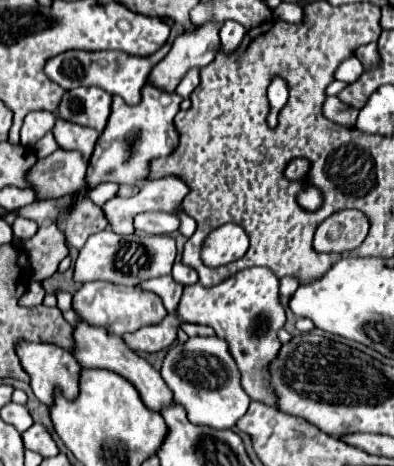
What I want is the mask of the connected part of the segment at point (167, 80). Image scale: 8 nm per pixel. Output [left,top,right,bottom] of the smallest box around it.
[148,22,220,92]

